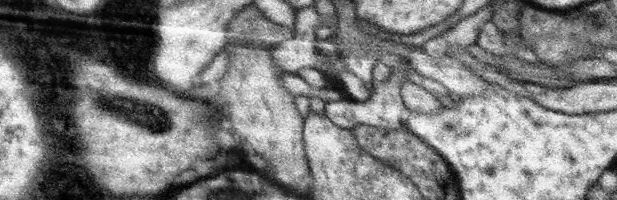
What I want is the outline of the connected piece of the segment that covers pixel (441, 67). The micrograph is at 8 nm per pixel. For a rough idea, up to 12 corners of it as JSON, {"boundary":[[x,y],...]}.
{"boundary":[[413,50],[417,73],[442,83],[453,99],[477,97],[488,83],[463,62]]}

